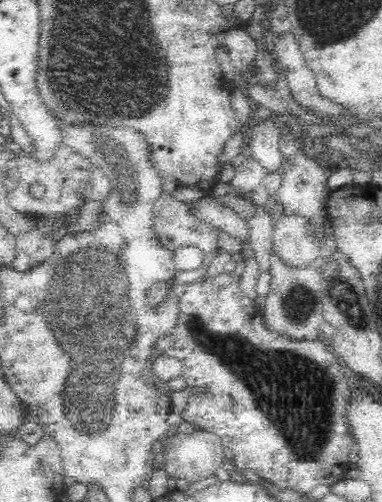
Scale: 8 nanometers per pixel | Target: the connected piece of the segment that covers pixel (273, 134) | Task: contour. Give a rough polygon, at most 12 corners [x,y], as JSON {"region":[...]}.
{"region":[[256,111],[247,149],[269,172],[280,167],[279,129]]}

